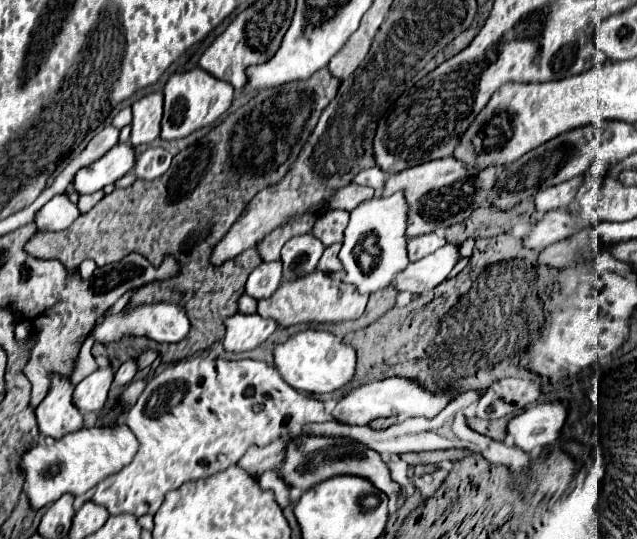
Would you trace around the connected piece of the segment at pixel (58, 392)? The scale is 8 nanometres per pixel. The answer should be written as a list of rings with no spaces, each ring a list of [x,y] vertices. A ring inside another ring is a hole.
[[[53,374],[51,380],[51,390],[35,408],[35,414],[43,436],[61,438],[83,428],[83,414],[71,404],[73,386],[69,382],[69,376]]]

